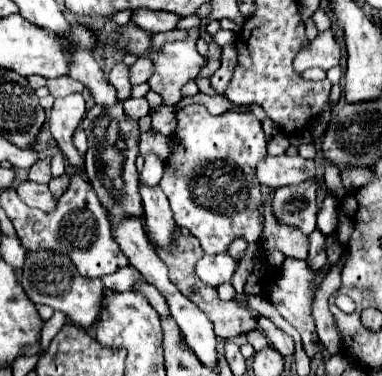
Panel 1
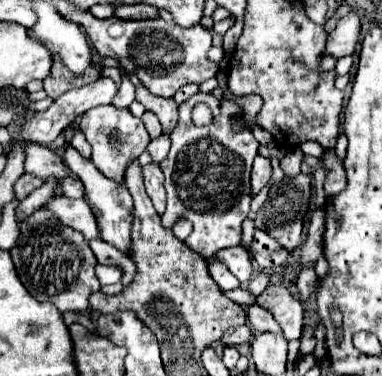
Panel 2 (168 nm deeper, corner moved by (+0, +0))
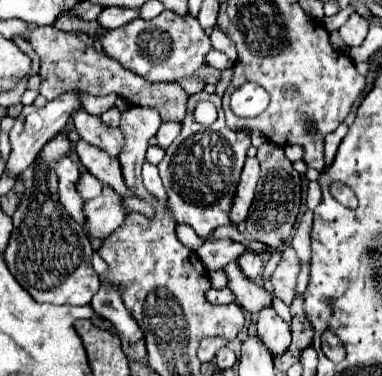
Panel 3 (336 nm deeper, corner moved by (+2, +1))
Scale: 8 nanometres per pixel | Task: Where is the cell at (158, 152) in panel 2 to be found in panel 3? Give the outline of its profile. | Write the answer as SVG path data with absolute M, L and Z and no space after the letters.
M164 122L164 124L160 126L158 134L156 134L158 146L166 148L168 144L172 144L174 138L180 134L180 126L182 126L182 122Z

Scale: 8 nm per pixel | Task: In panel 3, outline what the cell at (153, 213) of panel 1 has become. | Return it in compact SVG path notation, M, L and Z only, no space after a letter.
M146 162L142 166L142 178L144 178L144 186L150 194L154 194L160 202L166 202L166 190L162 186L162 180L160 180L160 174L158 174L158 168L150 162Z

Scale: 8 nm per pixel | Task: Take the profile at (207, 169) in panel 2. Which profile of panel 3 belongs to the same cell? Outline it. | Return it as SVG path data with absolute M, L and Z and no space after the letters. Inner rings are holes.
M198 92L188 100L188 114L182 122L180 136L166 148L164 160L158 164L160 178L168 192L168 206L178 224L188 224L194 232L208 240L208 234L218 226L230 226L230 206L236 194L236 184L246 160L246 150L250 148L250 136L234 132L224 122L222 102L216 94ZM200 100L210 100L218 108L218 120L212 126L202 126L194 120L194 106Z

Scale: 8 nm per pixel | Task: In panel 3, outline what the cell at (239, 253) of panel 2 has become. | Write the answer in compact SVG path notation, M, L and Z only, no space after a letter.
M248 250L248 252L244 252L244 254L238 258L238 264L240 264L242 272L244 272L248 278L252 278L252 280L256 280L256 278L262 276L262 270L264 270L264 258L262 258L260 254Z

